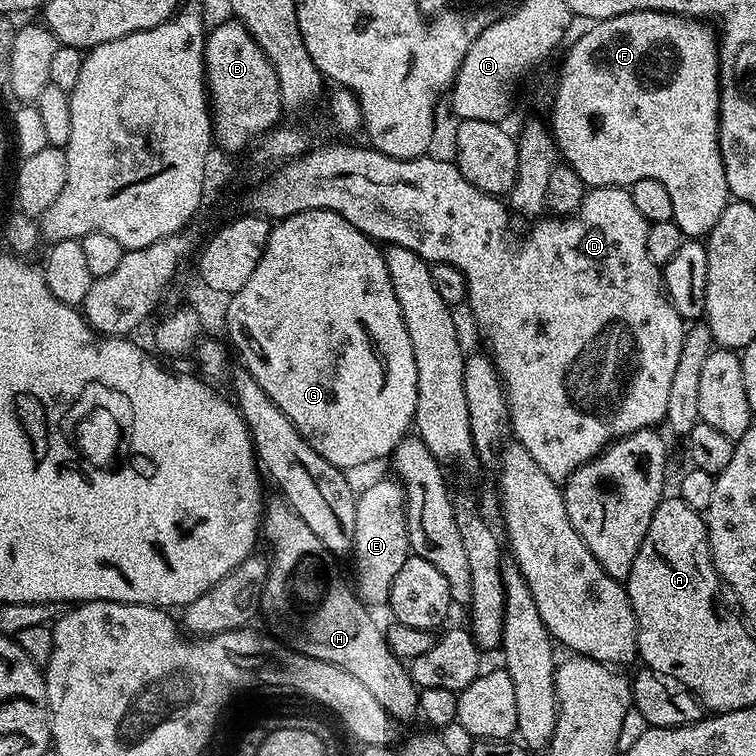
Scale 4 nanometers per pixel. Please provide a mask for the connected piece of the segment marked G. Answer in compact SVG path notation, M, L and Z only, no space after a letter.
M307 208L307 210L305 210L305 211L304 211L304 212L299 212L299 213L298 213L298 214L294 214L294 215L293 215L293 216L288 216L288 217L286 217L286 219L285 219L285 220L278 220L278 221L275 221L275 223L273 223L273 224L272 224L272 233L270 233L270 235L268 235L268 241L267 241L267 242L266 242L266 250L265 250L265 251L264 251L264 253L263 253L263 254L262 254L262 258L261 258L261 259L260 259L260 261L259 261L259 262L258 262L258 266L257 266L257 267L256 267L256 269L255 269L255 270L254 270L254 274L250 274L250 278L249 278L249 280L247 280L247 282L246 282L246 286L242 286L242 290L238 290L238 291L237 291L237 292L234 292L234 293L231 293L231 295L229 295L229 296L228 296L228 297L227 297L227 300L228 300L228 309L226 309L226 310L225 310L225 312L224 312L224 324L225 324L225 326L226 326L226 327L228 327L228 336L229 336L229 338L230 338L230 339L232 339L232 344L233 344L233 345L232 345L232 344L231 344L231 347L232 347L232 348L233 348L233 349L234 349L234 352L235 352L235 348L234 348L234 347L236 347L236 352L237 352L237 354L238 354L238 355L240 355L240 361L239 361L239 363L240 363L240 364L241 364L241 365L242 365L242 367L244 367L244 368L245 368L245 369L246 369L246 370L247 370L247 371L248 371L248 373L249 373L249 374L250 374L250 375L251 375L251 376L252 376L252 377L253 377L253 378L254 378L254 382L258 382L258 386L262 386L262 390L266 390L266 394L270 394L270 398L271 398L271 399L272 399L272 401L273 401L273 402L274 402L274 406L278 406L278 410L282 410L282 414L286 414L286 418L290 418L290 422L294 422L294 426L295 426L295 427L296 427L296 429L297 429L297 430L298 430L298 434L302 434L302 438L306 438L306 442L310 442L310 446L314 446L314 450L318 450L318 454L322 454L322 458L326 458L326 462L330 462L330 463L331 463L331 464L333 464L333 466L335 466L335 467L336 467L336 468L338 468L338 469L341 469L341 470L349 470L349 469L348 469L348 468L360 468L360 467L362 467L362 466L363 466L363 464L372 464L372 463L374 463L374 462L375 462L375 460L380 460L380 459L382 459L382 458L383 458L383 456L384 456L384 459L385 459L385 458L388 458L388 457L391 457L391 455L392 455L392 452L393 452L393 450L395 450L395 449L396 449L396 448L397 448L397 446L399 446L399 444L400 444L400 443L402 443L402 441L404 441L404 438L405 438L405 436L407 436L407 435L409 435L409 432L410 432L410 429L411 429L411 428L412 428L412 427L413 427L413 424L414 424L414 421L415 421L415 418L416 418L416 403L417 403L417 402L418 402L418 366L414 366L414 346L410 346L410 334L406 334L406 322L405 322L405 321L404 321L404 319L403 319L403 318L402 318L402 306L398 306L398 294L394 294L394 286L393 286L393 285L392 285L392 283L391 283L391 282L390 282L390 274L389 274L389 273L388 273L388 267L387 267L387 266L386 266L386 262L385 262L385 261L384 261L384 252L383 252L383 251L382 251L382 248L381 248L381 245L380 245L380 244L379 244L379 243L377 243L377 241L375 241L375 240L371 240L371 239L370 239L370 238L369 238L369 237L368 237L368 236L367 236L367 235L366 235L366 234L362 234L362 230L358 230L358 229L357 229L357 228L355 228L355 227L354 227L354 226L350 226L350 222L346 222L346 218L342 218L342 214L338 214L338 213L337 213L337 212L331 212L331 211L330 211L330 210L314 210L314 209L313 209L313 208Z

